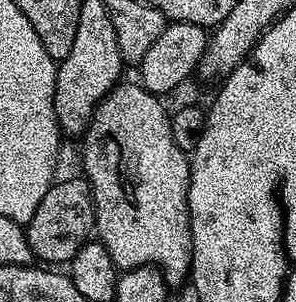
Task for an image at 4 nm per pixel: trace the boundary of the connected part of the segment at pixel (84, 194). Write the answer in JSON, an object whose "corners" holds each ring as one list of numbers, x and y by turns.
{"corners":[[82,175,68,180,56,179,51,189,41,198,37,214,25,225,31,255,47,266,67,266,81,250,83,244,92,239,95,231,95,203,91,197,91,184]]}

